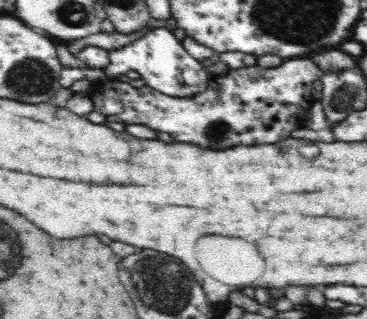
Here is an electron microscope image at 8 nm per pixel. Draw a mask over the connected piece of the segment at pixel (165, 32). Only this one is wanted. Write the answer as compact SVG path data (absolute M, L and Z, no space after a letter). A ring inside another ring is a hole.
M164 27L149 29L134 42L121 49L109 51L108 59L110 63L106 65L106 69L100 70L103 76L114 77L136 71L136 76L143 78L151 88L171 96L191 96L196 92L204 91L212 79L206 72L207 67L184 48L172 31Z

